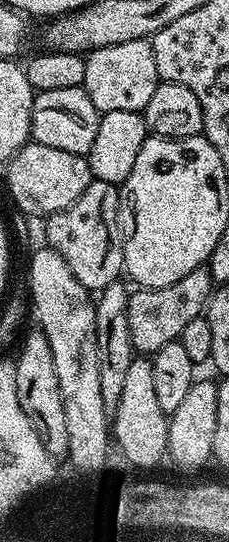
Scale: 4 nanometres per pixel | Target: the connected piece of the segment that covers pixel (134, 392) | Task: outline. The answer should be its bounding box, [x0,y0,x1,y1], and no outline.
[112,357,168,470]

